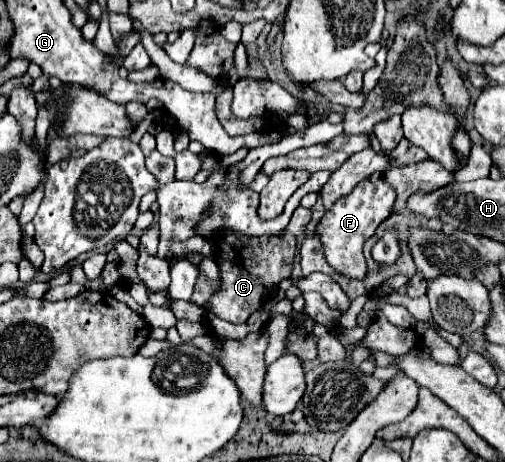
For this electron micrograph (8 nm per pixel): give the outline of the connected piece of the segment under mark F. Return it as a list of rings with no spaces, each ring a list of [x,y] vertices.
[[[382,177],[378,181],[360,181],[352,193],[340,197],[332,209],[328,209],[322,219],[316,225],[316,235],[324,247],[324,257],[326,263],[338,271],[340,275],[348,277],[348,279],[364,279],[368,273],[362,249],[364,249],[364,241],[370,239],[376,231],[376,227],[386,221],[392,215],[394,209],[394,201],[396,201],[396,191],[392,189],[392,185],[388,185]]]

